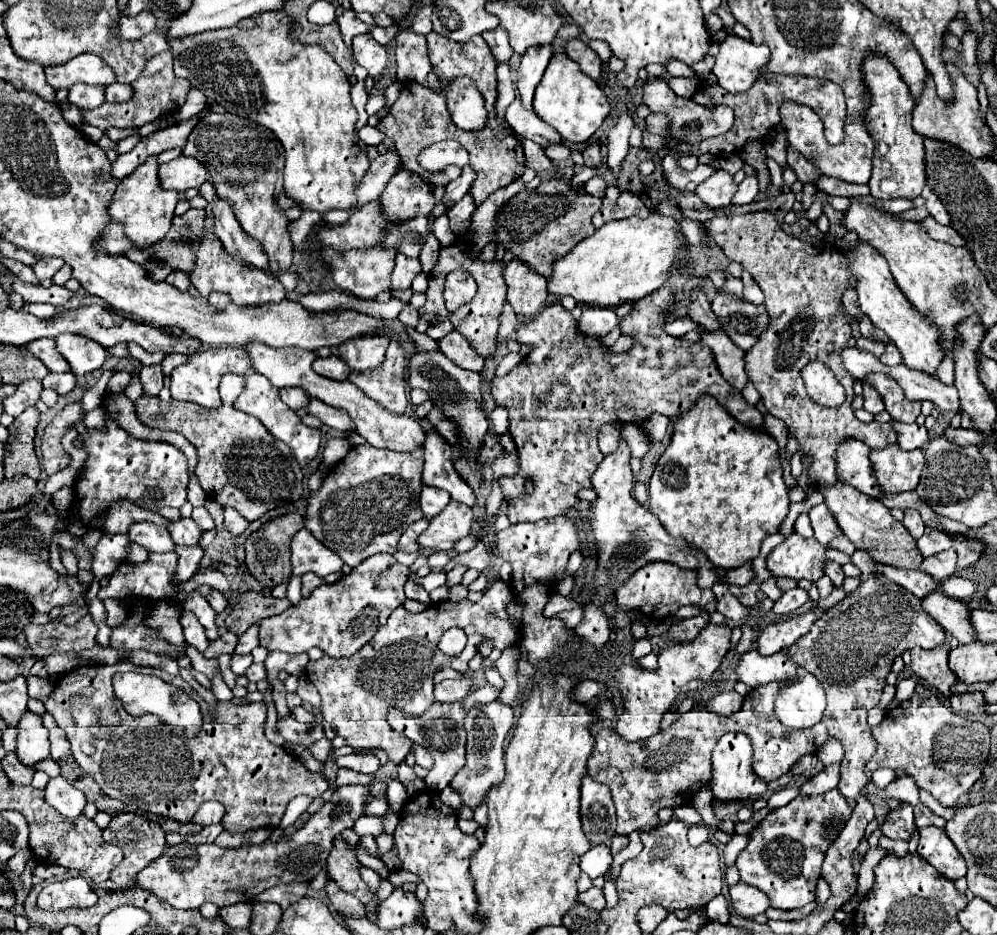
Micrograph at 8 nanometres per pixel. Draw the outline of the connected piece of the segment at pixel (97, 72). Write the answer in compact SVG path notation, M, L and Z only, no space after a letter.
M82 53L64 65L50 65L44 69L46 81L54 89L68 89L74 83L88 83L88 85L110 85L114 83L114 71L100 61L100 57L92 53Z

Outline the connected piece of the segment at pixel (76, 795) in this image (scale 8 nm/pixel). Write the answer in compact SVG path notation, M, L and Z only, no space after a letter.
M54 777L50 779L46 787L46 801L52 805L62 817L78 817L84 811L86 797L82 791L72 787L64 777Z

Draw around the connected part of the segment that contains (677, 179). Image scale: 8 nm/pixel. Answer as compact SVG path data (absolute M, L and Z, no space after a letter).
M666 155L662 159L662 173L664 179L668 181L668 187L674 187L678 191L694 191L704 179L708 179L716 169L708 165L698 165L694 171L684 171L676 165L674 155Z

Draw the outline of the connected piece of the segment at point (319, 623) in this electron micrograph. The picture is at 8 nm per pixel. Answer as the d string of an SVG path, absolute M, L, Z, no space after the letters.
M372 555L368 561L362 561L358 567L354 567L352 573L342 575L336 583L314 589L314 593L308 599L302 599L296 607L260 621L258 645L264 649L268 647L268 651L284 653L306 653L310 647L318 647L336 659L352 657L388 621L390 613L402 605L406 599L404 583L408 581L410 573L412 569L400 565L394 555Z

